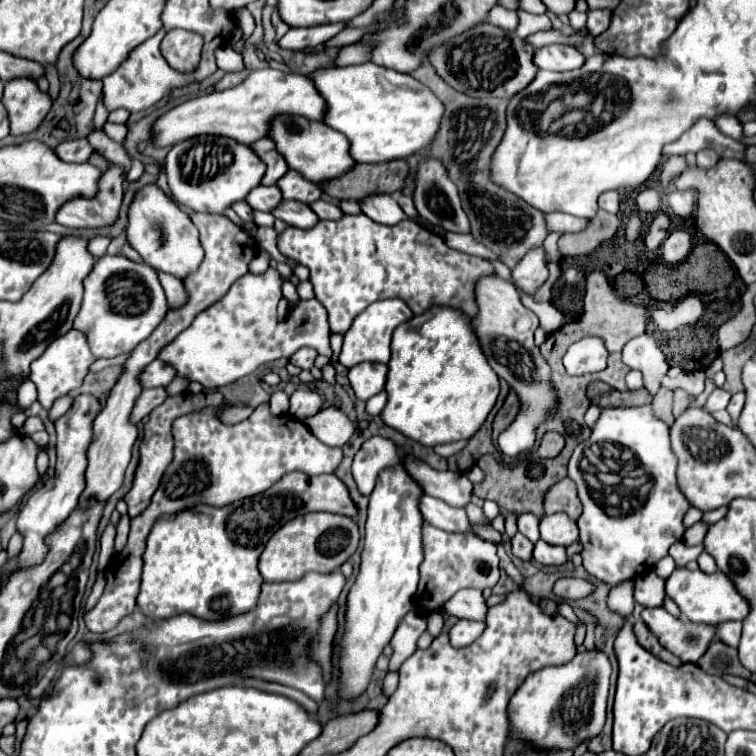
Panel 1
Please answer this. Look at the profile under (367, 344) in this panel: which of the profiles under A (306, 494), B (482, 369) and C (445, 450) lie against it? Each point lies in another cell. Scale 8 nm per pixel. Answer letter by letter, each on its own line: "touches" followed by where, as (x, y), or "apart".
A: apart
B: touches (391, 337)
C: apart

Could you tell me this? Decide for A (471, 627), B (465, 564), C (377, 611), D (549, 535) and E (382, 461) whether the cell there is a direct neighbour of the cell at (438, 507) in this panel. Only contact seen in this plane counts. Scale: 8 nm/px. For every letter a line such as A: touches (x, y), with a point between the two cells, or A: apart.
A: apart
B: touches (449, 531)
C: touches (420, 509)
D: apart
E: apart

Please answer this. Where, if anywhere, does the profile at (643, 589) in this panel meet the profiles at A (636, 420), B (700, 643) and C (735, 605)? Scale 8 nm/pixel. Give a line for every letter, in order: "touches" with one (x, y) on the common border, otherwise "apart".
A: touches (642, 573)
B: touches (654, 607)
C: touches (664, 588)

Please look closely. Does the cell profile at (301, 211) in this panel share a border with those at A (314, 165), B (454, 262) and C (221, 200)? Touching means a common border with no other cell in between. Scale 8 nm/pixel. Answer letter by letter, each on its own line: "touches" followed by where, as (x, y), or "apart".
A: apart
B: touches (304, 228)
C: apart

